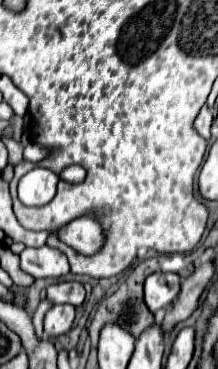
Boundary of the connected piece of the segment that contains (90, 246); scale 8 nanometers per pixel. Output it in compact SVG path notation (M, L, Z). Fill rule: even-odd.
M91 217L75 219L75 223L69 223L59 231L59 237L79 253L95 253L99 243L103 243L103 231L99 231L99 223Z

